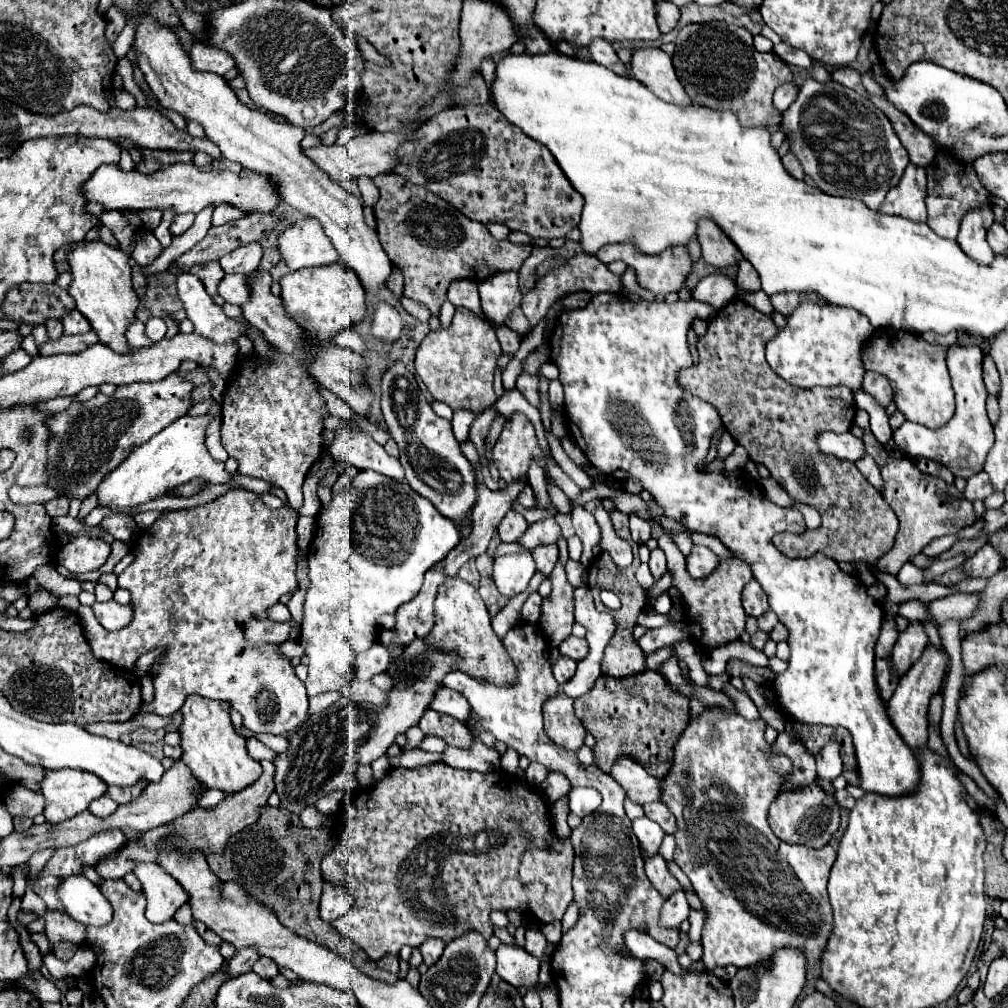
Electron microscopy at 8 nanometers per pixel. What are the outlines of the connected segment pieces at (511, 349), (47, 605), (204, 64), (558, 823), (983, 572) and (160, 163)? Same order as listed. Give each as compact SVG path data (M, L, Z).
M491 323L491 327L495 329L495 335L497 335L497 339L499 339L499 345L501 345L503 353L513 355L513 353L519 349L519 345L521 345L521 335L515 333L515 331L511 331L511 329L505 327L505 325Z
M39 585L39 589L35 591L35 595L29 597L29 609L33 613L43 613L43 611L55 607L57 601L59 601L59 595L53 595L43 585Z
M195 43L191 49L191 67L195 71L209 71L209 73L225 75L229 69L235 67L235 61L225 51L207 47L203 43Z
M567 797L559 799L553 807L551 807L551 821L555 827L555 833L559 835L559 839L567 839L571 829L567 825L567 815L569 815L569 807L567 807Z
M983 545L961 567L963 567L963 573L969 575L969 577L985 577L985 579L989 579L991 575L995 575L1003 567L1003 557L991 545Z
M143 149L143 161L137 165L141 173L151 175L159 171L159 167L169 167L173 163L193 163L195 153L191 151L149 151Z

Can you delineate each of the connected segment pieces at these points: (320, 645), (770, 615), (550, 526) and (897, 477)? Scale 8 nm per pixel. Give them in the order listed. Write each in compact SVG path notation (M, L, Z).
M381 477L379 485L371 483L371 485L359 487L359 489L357 487L347 487L345 491L335 495L329 501L329 505L321 505L319 513L315 515L315 521L317 521L317 535L313 539L311 553L309 553L309 579L311 579L311 585L309 585L309 591L305 593L305 611L303 611L303 625L301 625L301 637L299 637L299 643L303 645L305 655L309 657L309 677L305 681L307 697L315 697L315 695L321 695L321 693L327 693L327 691L339 691L339 689L343 689L345 683L349 683L353 679L355 655L365 651L367 647L371 647L377 641L375 619L379 615L385 615L385 613L395 613L399 605L411 601L419 593L419 587L423 585L425 571L431 569L441 559L445 559L445 555L459 543L457 527L449 519L443 519L443 515L439 515L439 511L435 511L433 503L429 499L423 499L421 495L415 495L415 491L411 491L411 487L407 487L407 483L393 481L393 479L387 479L387 477Z
M767 609L767 611L765 611L765 613L763 613L759 619L757 619L759 629L761 629L761 631L767 631L767 633L769 633L769 631L771 631L771 629L777 625L777 621L779 621L779 619L777 619L775 611L771 611L771 609Z
M553 517L541 519L533 525L529 525L527 533L523 535L523 539L519 541L525 549L533 549L539 545L549 545L549 543L557 543L561 539L561 527L557 525L557 521Z
M889 459L887 467L881 471L885 481L883 485L883 499L891 505L899 520L899 529L895 538L893 549L883 555L877 563L869 565L873 573L889 573L897 575L901 565L909 561L909 557L923 551L927 543L943 535L955 535L959 529L973 525L979 517L973 511L973 505L955 489L955 485L947 485L945 481L921 473L913 461L909 459Z

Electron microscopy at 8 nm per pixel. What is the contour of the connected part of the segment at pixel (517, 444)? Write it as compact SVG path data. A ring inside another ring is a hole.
M513 413L507 419L505 429L493 447L493 463L505 483L527 479L529 465L535 461L545 473L545 483L557 485L547 471L549 457L551 455L539 447L535 429L523 413Z

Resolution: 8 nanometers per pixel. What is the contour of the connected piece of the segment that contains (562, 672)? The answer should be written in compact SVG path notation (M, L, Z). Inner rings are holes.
M561 655L561 657L553 663L553 675L555 675L557 683L567 683L567 681L573 677L575 667L577 667L577 663L575 663L573 659L567 659L567 657Z

